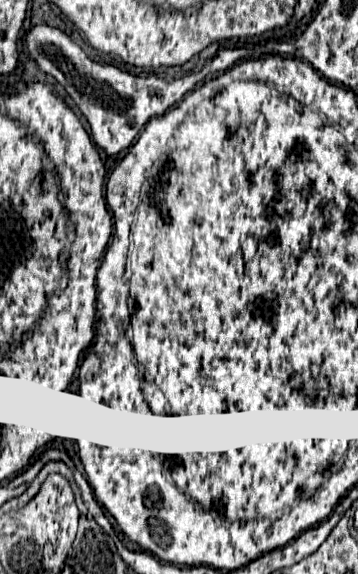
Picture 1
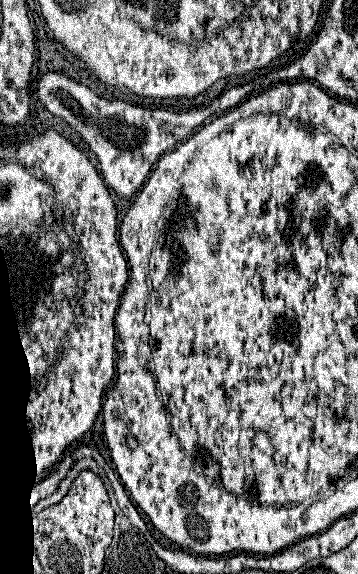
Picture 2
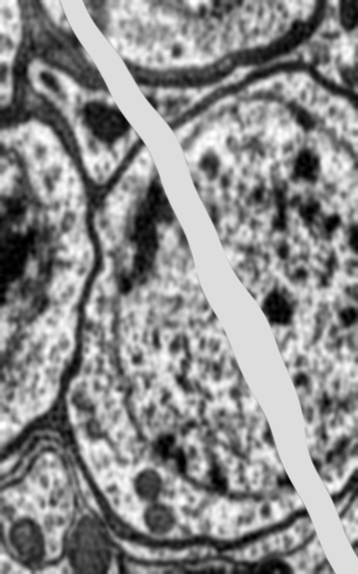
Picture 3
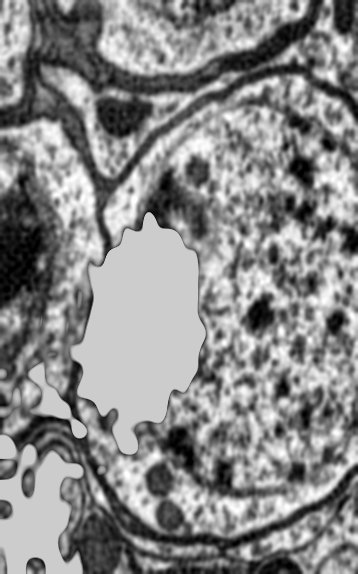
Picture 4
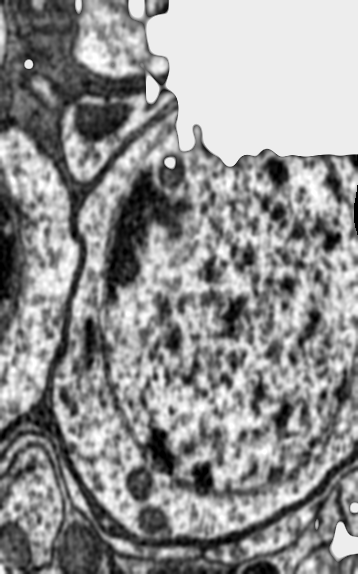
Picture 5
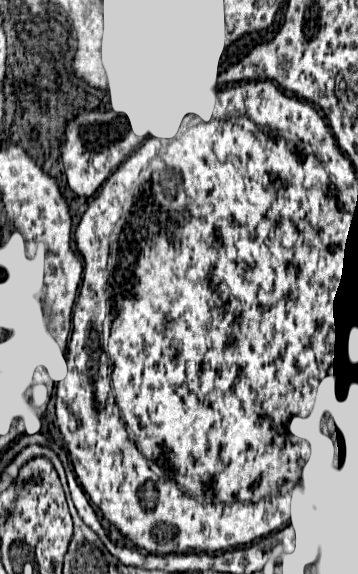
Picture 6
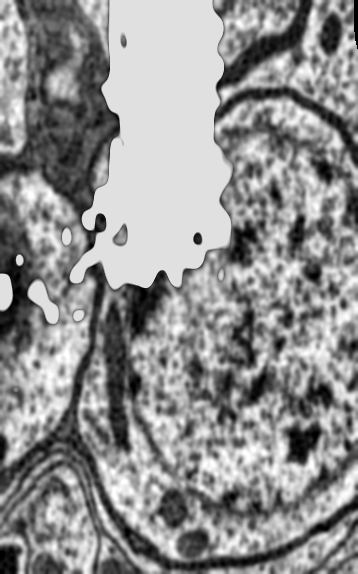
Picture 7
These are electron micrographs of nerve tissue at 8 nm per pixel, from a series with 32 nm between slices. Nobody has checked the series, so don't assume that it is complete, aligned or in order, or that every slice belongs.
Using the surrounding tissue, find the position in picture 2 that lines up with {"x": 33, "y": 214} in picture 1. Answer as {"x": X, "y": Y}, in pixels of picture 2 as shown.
{"x": 49, "y": 249}

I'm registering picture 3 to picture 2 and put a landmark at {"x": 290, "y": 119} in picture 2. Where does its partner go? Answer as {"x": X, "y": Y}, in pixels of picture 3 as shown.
{"x": 288, "y": 106}

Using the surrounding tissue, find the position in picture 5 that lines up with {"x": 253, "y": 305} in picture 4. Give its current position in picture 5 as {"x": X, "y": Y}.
{"x": 229, "y": 307}

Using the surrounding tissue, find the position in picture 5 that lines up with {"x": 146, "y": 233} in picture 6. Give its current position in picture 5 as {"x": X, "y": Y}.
{"x": 145, "y": 220}

